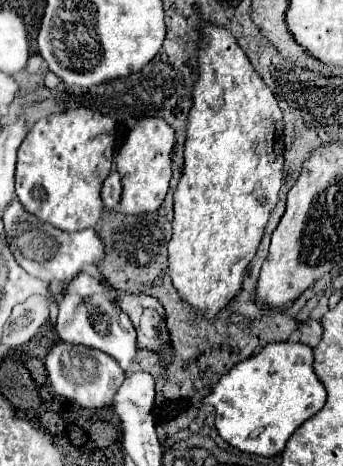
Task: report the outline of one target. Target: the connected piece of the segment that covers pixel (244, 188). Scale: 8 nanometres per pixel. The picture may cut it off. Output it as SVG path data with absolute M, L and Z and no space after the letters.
M201 22L201 42L199 42L199 80L195 82L195 90L193 90L193 108L189 112L189 122L187 122L187 142L185 142L185 168L183 168L183 176L179 180L179 186L175 190L175 216L173 216L173 234L171 234L171 242L169 242L169 276L171 282L179 294L179 298L183 302L187 302L197 318L205 318L207 322L213 322L217 312L221 312L229 300L235 298L235 294L241 290L243 286L243 278L245 278L245 270L247 264L253 260L257 246L261 242L265 224L269 220L271 210L277 204L277 194L281 188L281 176L283 176L283 120L281 120L281 110L277 106L277 100L273 98L271 90L263 84L263 80L255 74L255 70L251 70L251 62L247 62L247 56L243 54L243 50L239 48L239 44L231 38L231 32L223 30L223 28L215 28L207 22Z

